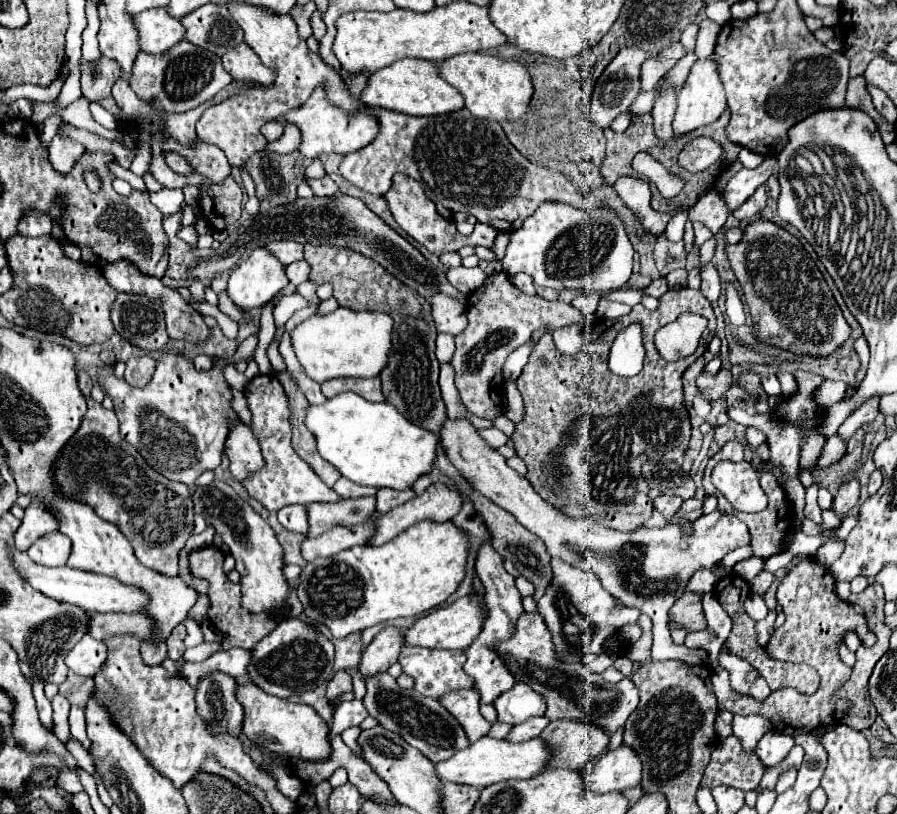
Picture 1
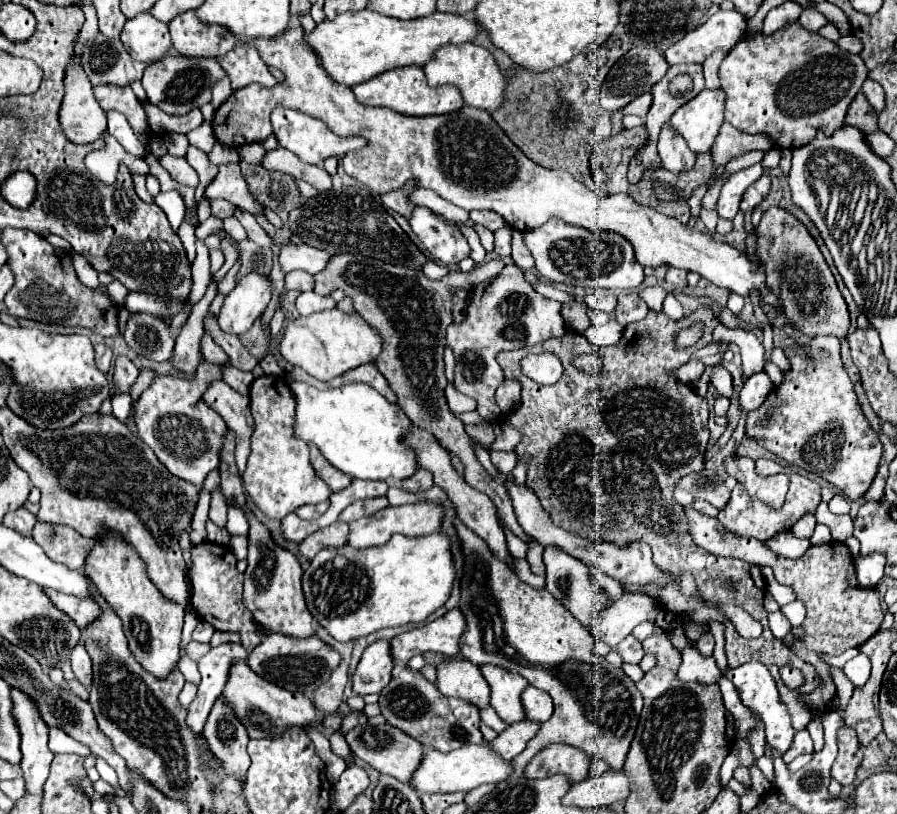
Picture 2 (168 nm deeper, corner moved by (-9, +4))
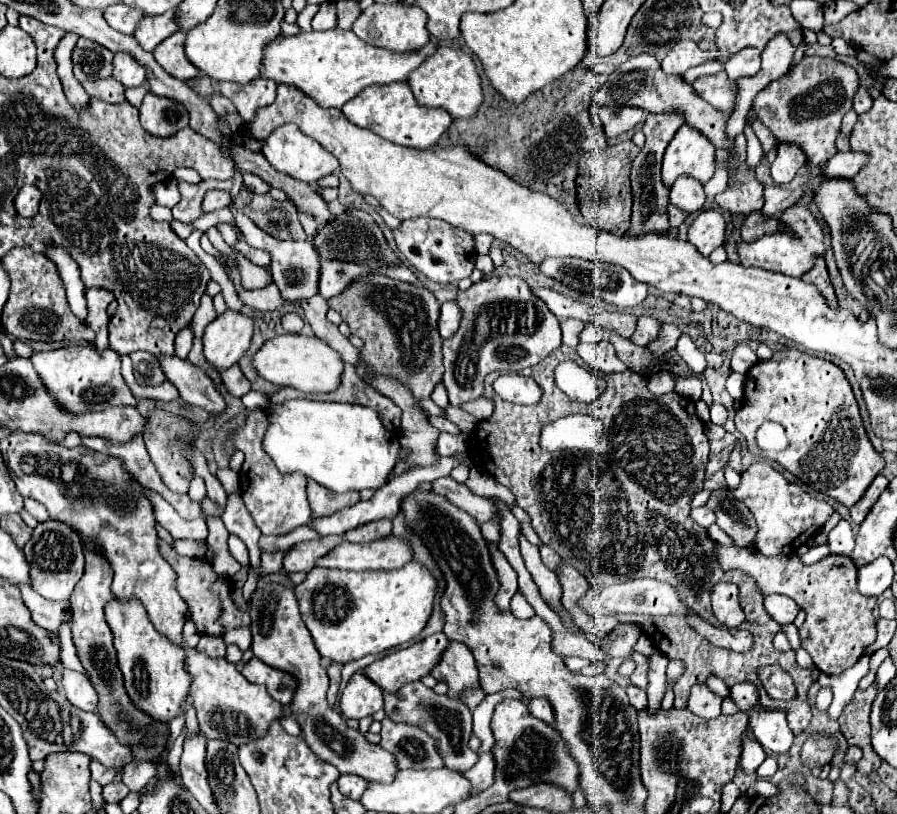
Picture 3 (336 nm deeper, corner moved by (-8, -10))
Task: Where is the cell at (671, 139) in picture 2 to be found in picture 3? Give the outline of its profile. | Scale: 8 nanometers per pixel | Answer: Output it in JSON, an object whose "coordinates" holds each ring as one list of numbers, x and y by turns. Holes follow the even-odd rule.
{"coordinates":[[685,175,677,179,677,183,673,183,669,197,671,197,671,203,685,213,699,213,703,211,703,205,705,205,703,185]]}

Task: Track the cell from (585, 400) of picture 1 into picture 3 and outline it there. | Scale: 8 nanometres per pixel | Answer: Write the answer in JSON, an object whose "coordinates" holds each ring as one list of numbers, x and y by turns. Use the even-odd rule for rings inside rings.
{"coordinates":[[561,345,545,361,521,371,525,377,533,377,543,391,541,401,535,405,511,405,501,401,492,388,498,374,487,375,483,397,495,401,495,409,489,419,477,423,473,437,467,439,471,459,493,479,497,479,497,483,509,487,517,505,529,513,541,543,549,545,565,563,585,575,593,589,643,577,659,579,675,587,679,599,687,607,687,613,665,617,619,617,621,623,637,623,645,629,645,633,651,625,657,633,647,635,653,639,655,647,667,659,681,659,685,663,685,671,673,687,675,709,687,707,691,687,703,685,711,675,723,679,727,687,733,687,735,683,753,683,759,687,761,681,757,679,757,667,775,663,789,671,795,681,797,699,785,705,789,709,787,721,791,731,799,735,811,721,807,691,817,681,819,671,799,667,795,651,781,653,773,647,771,639,781,631,781,625,767,615,753,577,737,569,721,569,715,557,713,539,707,529,701,529,691,519,689,503,693,495,703,489,703,475,709,455,709,439,705,435,705,425,695,415,695,403,681,397,681,405,671,405,669,399,659,399,659,405,651,405,655,395,649,393,647,379,633,371,609,375,605,393,593,403,571,401,553,383,553,369,561,361,581,363,575,349],[573,413,585,413,603,421,603,451,593,455,561,455,541,451,537,445,541,429,551,421],[721,581,735,583,739,587,739,603,747,615,743,629,753,635,753,647,747,653,733,653,729,649,713,647,687,623,687,615,693,613,715,625,715,615,711,611,711,589]]}

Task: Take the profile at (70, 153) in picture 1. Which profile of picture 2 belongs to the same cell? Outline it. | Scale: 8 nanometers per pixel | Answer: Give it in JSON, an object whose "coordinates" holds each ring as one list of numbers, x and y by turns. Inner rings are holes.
{"coordinates":[[74,57,66,71,66,95,60,107,60,127,76,145,92,143,106,129,106,111,98,105,92,85]]}

